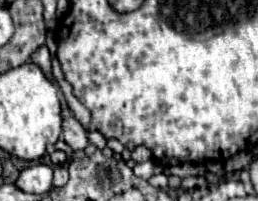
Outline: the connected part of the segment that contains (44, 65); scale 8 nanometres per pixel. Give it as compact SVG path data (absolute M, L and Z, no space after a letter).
M46 45L38 47L38 49L32 53L30 61L32 61L32 63L36 63L36 65L38 65L38 67L40 67L40 69L46 73L46 77L48 77L50 81L54 81L54 77L52 77L52 63L50 63L50 53L48 53Z

